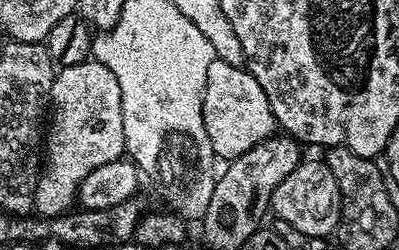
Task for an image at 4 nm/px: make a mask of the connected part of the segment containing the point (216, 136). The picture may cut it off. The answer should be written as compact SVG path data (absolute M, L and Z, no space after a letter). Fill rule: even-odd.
M218 59L209 67L203 88L203 122L212 154L222 159L245 155L245 151L272 137L277 129L269 99L265 99L265 91L261 91L261 83L257 83L246 68Z

